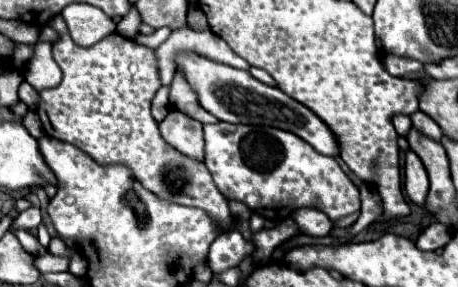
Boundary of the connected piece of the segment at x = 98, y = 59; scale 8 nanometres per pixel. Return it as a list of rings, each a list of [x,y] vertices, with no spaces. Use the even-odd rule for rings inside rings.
[[[61,16],[53,18],[49,22],[51,28],[59,34],[59,38],[53,42],[53,58],[63,70],[63,80],[59,86],[41,90],[41,102],[37,106],[37,116],[41,118],[41,124],[45,132],[51,138],[69,142],[89,154],[97,164],[123,164],[127,166],[137,182],[141,182],[143,188],[159,196],[161,200],[181,204],[181,206],[193,206],[207,212],[207,216],[213,218],[213,222],[219,226],[221,232],[229,232],[235,228],[235,218],[229,210],[229,200],[215,188],[215,182],[211,180],[211,174],[207,172],[207,166],[203,162],[197,162],[189,156],[183,156],[179,150],[171,148],[165,138],[159,132],[159,124],[151,114],[151,100],[161,88],[159,78],[159,66],[157,66],[157,54],[155,48],[147,48],[131,38],[119,36],[117,32],[105,36],[99,40],[99,44],[93,44],[89,48],[77,46],[71,40],[71,34],[67,32],[67,24]]]

